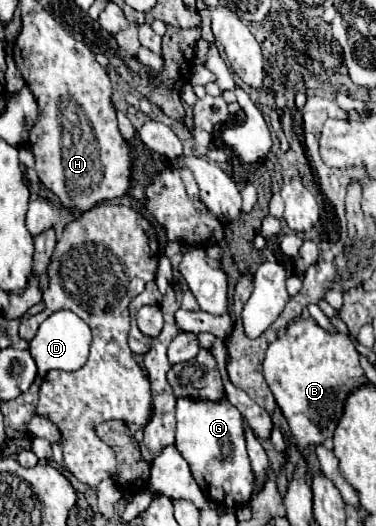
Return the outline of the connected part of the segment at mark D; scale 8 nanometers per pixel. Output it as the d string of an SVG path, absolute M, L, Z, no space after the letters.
M57 311L41 323L35 339L29 345L29 351L37 363L39 377L45 377L51 369L61 369L61 371L81 369L87 363L89 345L91 345L89 325L71 311Z

